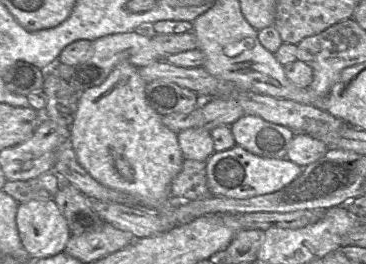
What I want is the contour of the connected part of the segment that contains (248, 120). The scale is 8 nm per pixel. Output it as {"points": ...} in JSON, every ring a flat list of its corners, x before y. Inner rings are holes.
{"points":[[243,115,230,129,240,147,255,155,275,159,286,158,290,142,295,135,287,127,252,115]]}

